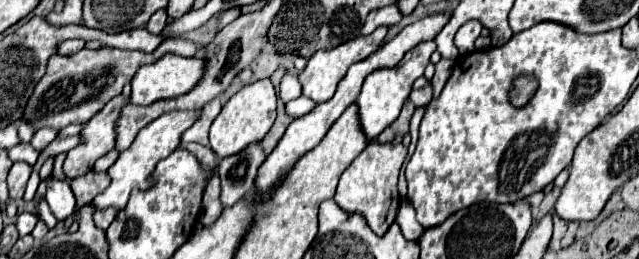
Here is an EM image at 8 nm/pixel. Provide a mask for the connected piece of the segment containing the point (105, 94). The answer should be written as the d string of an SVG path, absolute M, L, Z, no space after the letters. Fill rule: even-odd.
M166 38L154 52L130 52L130 50L118 50L118 48L100 48L100 50L80 50L72 56L50 56L50 62L46 66L46 74L40 78L38 86L34 86L34 94L30 96L30 102L26 102L26 112L22 116L24 122L38 128L54 128L62 130L70 124L82 124L88 122L102 106L118 96L122 88L132 80L136 70L142 64L156 62L166 52L178 52L184 56L198 56L198 44L192 44L182 38Z

